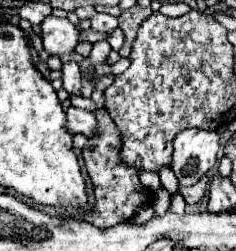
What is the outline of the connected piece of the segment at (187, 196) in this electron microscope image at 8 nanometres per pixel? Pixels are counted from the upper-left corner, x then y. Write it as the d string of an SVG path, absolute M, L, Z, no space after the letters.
M201 177L201 179L199 179L195 185L191 185L191 187L179 185L177 189L179 189L179 193L183 195L183 199L185 199L187 205L195 205L195 203L199 203L199 201L203 199L203 195L205 195L205 191L207 191L207 177Z

